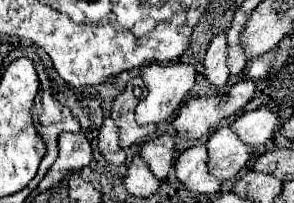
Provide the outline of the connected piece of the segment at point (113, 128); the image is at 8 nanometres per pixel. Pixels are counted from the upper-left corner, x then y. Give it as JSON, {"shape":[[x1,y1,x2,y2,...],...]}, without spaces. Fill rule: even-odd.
{"shape":[[106,118,102,128,100,128,100,136,98,136,98,148,102,152,102,156,110,162,110,164,124,164,126,162,126,150,120,148,118,144,118,126,114,124,112,118]]}

